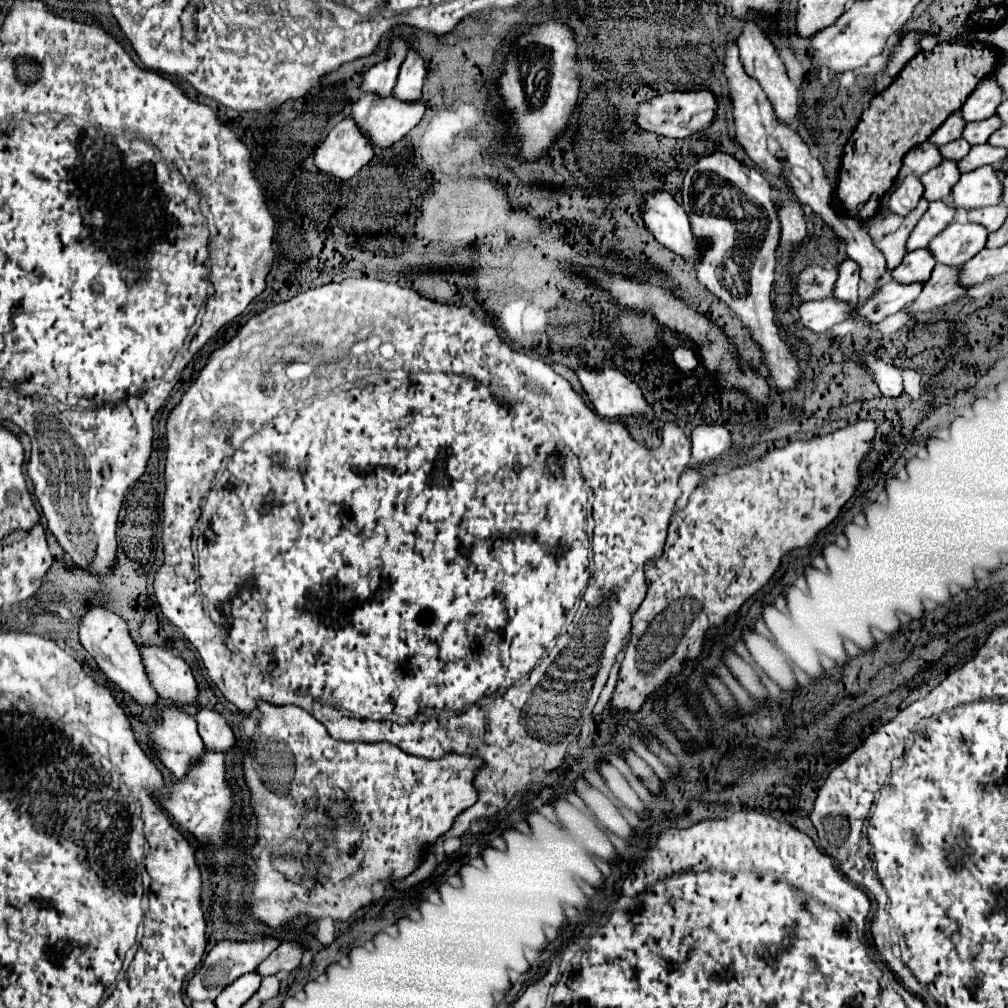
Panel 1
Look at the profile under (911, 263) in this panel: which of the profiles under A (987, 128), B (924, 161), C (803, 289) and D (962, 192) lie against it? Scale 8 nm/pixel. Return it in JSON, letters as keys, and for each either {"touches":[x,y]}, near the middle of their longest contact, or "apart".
{"A":"apart","B":"apart","C":"apart","D":"apart"}

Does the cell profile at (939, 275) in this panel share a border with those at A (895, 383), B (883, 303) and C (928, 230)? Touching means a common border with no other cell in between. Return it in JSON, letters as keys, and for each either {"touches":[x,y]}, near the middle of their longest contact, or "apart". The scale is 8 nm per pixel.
{"A":"apart","B":{"touches":[918,295]},"C":"apart"}

